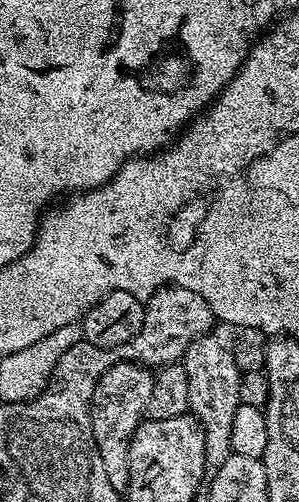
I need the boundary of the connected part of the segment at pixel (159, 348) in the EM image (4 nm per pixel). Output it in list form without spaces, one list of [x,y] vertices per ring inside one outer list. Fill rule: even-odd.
[[[172,286],[160,288],[154,296],[144,301],[144,310],[146,325],[169,324],[169,332],[165,328],[159,329],[158,332],[152,332],[149,326],[143,327],[140,331],[141,356],[139,356],[139,360],[146,366],[164,366],[184,357],[185,351],[191,346],[191,342],[198,340],[215,324],[211,306],[207,306],[204,298],[195,294],[195,290],[190,288],[174,288]],[[169,336],[173,339],[173,344],[169,344]]]

